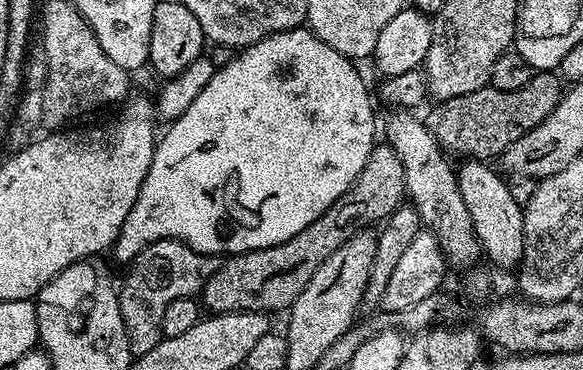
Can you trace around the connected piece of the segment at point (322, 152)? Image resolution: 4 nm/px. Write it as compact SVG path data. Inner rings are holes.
M307 27L298 29L286 29L280 33L274 33L268 37L262 37L257 43L245 45L232 56L229 63L218 66L216 68L213 79L209 79L209 83L205 83L205 87L201 90L201 95L197 95L197 99L193 99L193 103L189 103L189 108L185 111L185 115L181 115L176 121L170 122L166 126L167 130L162 130L161 136L155 143L155 154L153 155L153 163L149 163L149 175L145 175L145 183L141 183L141 191L137 195L137 203L133 203L133 211L129 211L129 219L125 219L123 229L119 233L119 239L113 246L113 254L119 261L130 263L135 260L137 254L145 251L145 247L149 247L158 241L179 241L183 245L188 245L191 249L195 249L199 253L208 255L234 255L237 253L248 253L254 249L264 249L265 247L273 247L277 243L285 243L289 239L293 239L293 235L297 235L297 231L305 231L305 227L309 227L309 223L313 223L313 219L317 219L321 215L325 215L325 211L329 211L329 207L333 207L333 203L337 203L337 199L341 199L341 195L345 195L345 191L349 191L349 187L357 179L357 175L361 175L361 171L365 167L365 163L369 159L369 155L375 150L377 138L375 138L375 109L371 106L371 97L373 101L373 93L367 90L367 85L363 82L361 74L355 70L356 62L339 54L328 43L322 42L315 33Z

